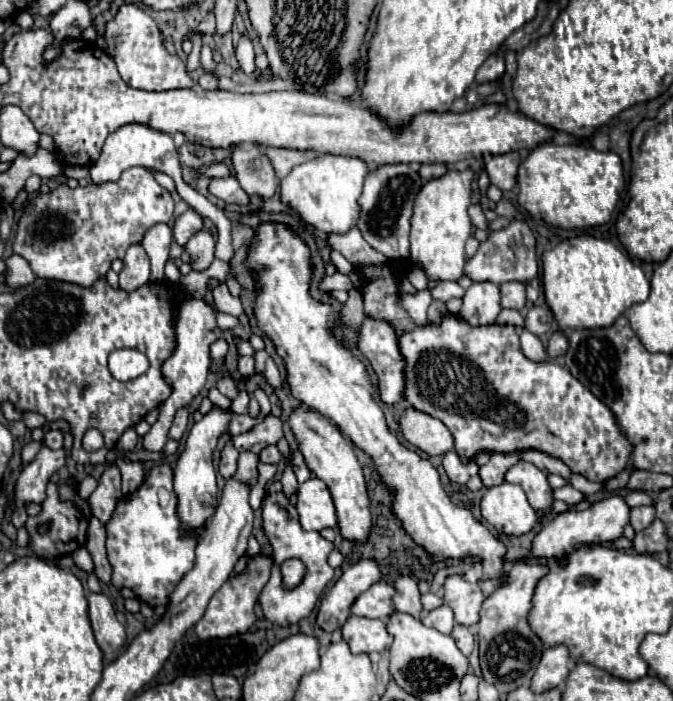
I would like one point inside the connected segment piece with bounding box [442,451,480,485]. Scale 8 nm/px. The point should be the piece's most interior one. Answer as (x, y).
(459, 473)

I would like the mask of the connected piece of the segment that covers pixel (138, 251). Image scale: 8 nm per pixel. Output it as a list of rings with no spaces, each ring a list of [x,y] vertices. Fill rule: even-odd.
[[[132,245],[124,257],[124,269],[120,271],[120,289],[136,291],[150,281],[150,259],[142,245]]]

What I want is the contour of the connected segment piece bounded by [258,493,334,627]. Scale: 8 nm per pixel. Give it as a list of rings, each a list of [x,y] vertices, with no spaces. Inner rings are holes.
[[[270,493],[264,499],[262,505],[262,529],[272,545],[272,557],[274,557],[274,567],[272,567],[272,577],[270,581],[264,585],[258,603],[264,611],[264,617],[276,625],[282,627],[290,627],[298,621],[302,621],[304,617],[308,617],[316,603],[320,601],[324,589],[328,587],[328,583],[334,577],[334,569],[328,565],[328,555],[334,549],[334,545],[330,541],[326,541],[318,531],[304,531],[300,527],[298,521],[298,511],[294,505],[290,505],[290,501],[286,499],[284,493]],[[286,559],[300,559],[306,565],[306,573],[300,581],[300,585],[296,585],[294,589],[286,589],[282,585],[282,573],[280,573],[280,563]]]

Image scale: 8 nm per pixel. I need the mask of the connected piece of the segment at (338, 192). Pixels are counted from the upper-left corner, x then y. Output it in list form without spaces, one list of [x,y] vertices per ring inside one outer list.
[[[322,155],[296,165],[290,175],[280,181],[280,199],[314,229],[324,233],[346,233],[360,217],[360,207],[356,201],[362,193],[362,181],[368,171],[368,165],[360,159]]]

